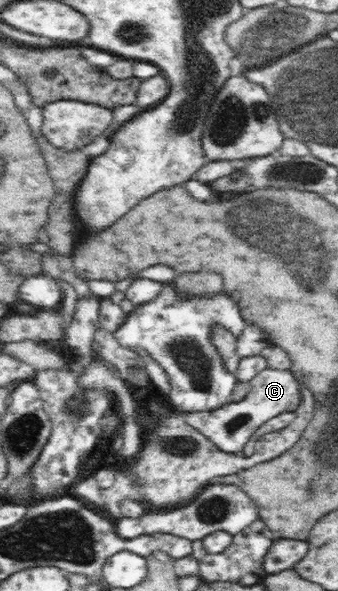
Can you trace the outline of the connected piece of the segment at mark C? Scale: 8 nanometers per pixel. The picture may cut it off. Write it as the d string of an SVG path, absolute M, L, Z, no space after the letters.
M265 368L249 381L247 396L239 402L230 402L217 410L209 412L181 412L180 415L205 435L220 451L227 454L241 453L250 441L252 433L269 419L286 412L295 412L302 401L301 385L297 376L290 371L278 371L277 368Z

